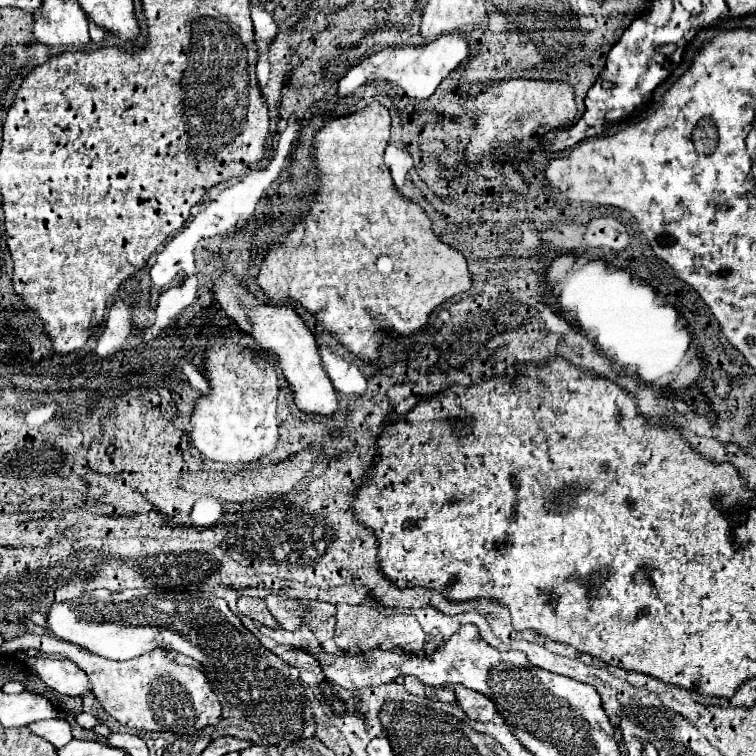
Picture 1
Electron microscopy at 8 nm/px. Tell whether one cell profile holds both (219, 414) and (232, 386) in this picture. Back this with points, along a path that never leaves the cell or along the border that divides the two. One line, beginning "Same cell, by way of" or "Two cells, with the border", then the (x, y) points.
Same cell, by way of (225, 400)

